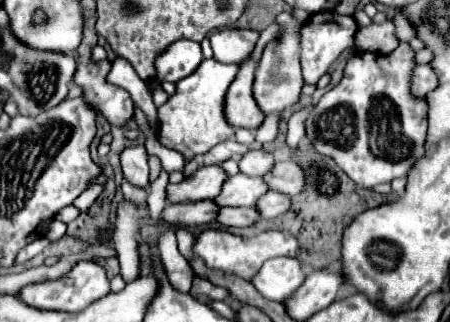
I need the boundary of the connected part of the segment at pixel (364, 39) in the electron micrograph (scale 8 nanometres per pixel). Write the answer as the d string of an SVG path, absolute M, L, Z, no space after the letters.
M393 21L359 27L355 33L355 45L359 51L389 55L399 45L399 41L395 39L395 33L393 33Z

